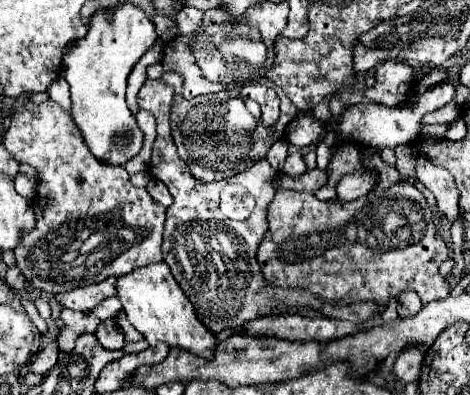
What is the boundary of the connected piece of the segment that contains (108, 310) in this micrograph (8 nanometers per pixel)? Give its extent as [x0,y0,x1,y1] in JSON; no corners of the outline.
[93,296,121,322]

